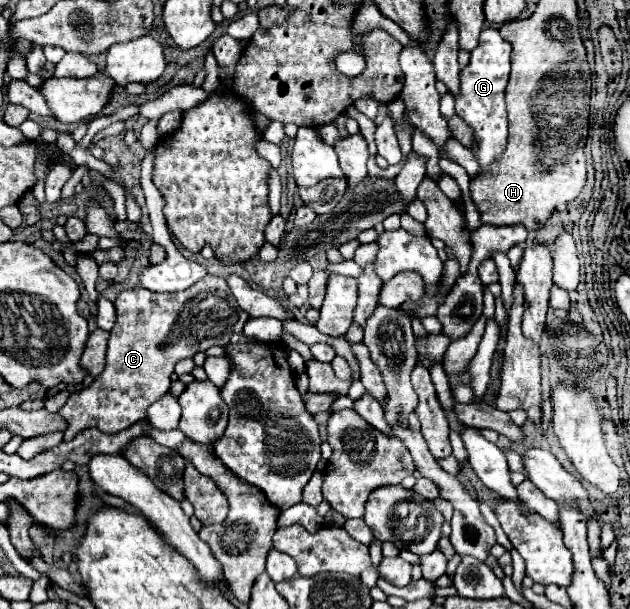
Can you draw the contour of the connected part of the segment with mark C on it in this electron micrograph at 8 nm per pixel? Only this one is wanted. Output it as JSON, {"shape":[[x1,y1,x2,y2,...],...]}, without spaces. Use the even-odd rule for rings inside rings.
{"shape":[[206,276,204,280,196,282,192,288,176,294,156,294,146,288,132,288,124,290,116,300,116,324,110,332,108,352,106,352,106,366,100,376,94,378,92,384,82,388,80,392,72,392,66,404,58,410,58,414,66,420,68,430,64,432,66,440,72,440,80,430,92,426,102,432,120,432,132,426,138,420,146,418,146,410,152,402,156,402,164,392,170,388,170,374,174,372,174,364,182,358,192,358,196,352,204,352,210,346,228,346,232,334,242,332,242,326,250,318,234,300,230,288,226,286,224,278],[172,328,184,328,184,334,170,340]]}

